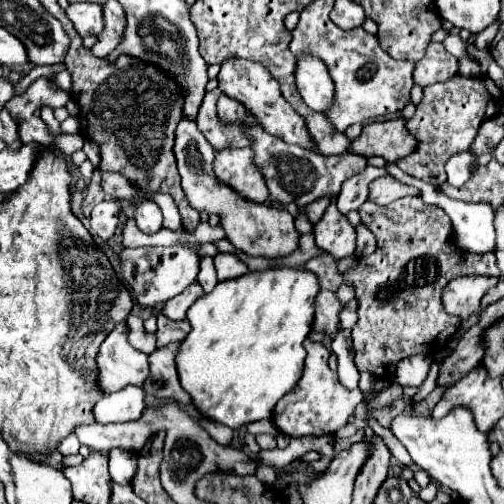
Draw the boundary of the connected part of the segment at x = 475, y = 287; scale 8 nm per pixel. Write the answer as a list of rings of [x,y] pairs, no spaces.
[[[465,276],[451,280],[442,292],[445,311],[460,317],[462,321],[466,320],[471,312],[479,308],[485,292],[493,288],[498,281],[498,277],[489,276]]]

